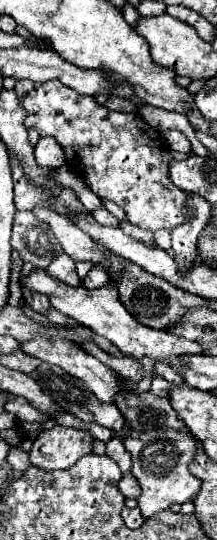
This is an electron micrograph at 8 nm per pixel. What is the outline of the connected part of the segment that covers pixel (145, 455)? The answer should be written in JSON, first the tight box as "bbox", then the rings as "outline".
{"bbox":[123,429,201,517],"outline":[[[153,429],[145,433],[129,433],[129,437],[123,441],[125,449],[133,457],[133,467],[131,473],[137,477],[141,485],[141,495],[137,499],[139,509],[143,517],[151,517],[157,511],[169,509],[173,503],[185,503],[191,501],[197,491],[201,481],[189,473],[189,463],[195,457],[195,437],[189,433],[181,433],[175,429]]]}

